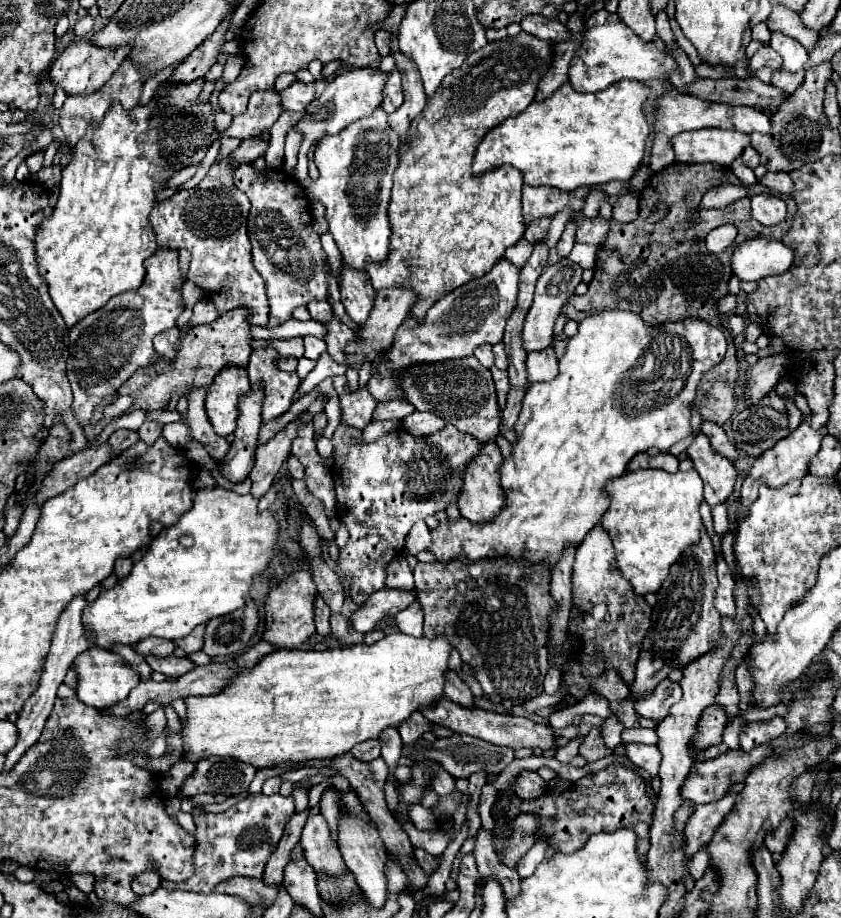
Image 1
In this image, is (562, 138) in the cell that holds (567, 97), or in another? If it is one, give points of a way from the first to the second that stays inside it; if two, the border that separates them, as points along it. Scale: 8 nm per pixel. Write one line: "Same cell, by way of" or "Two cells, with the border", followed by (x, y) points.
Same cell, by way of (560, 127), (558, 139)

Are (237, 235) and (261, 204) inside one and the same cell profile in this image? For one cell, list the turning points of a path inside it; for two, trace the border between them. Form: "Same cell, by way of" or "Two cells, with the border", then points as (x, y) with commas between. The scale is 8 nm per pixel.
Two cells, with the border (235, 167), (234, 183), (240, 191), (243, 191), (248, 196), (251, 203), (250, 214), (247, 218), (247, 230), (251, 241), (252, 263), (265, 283)

